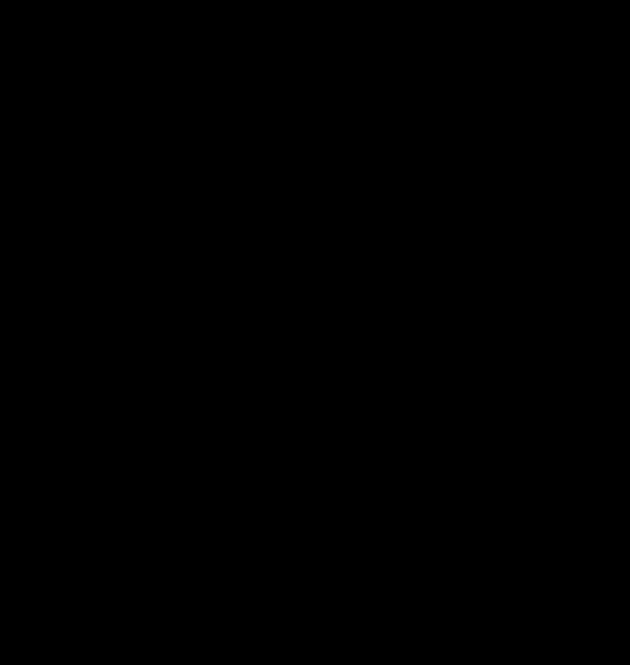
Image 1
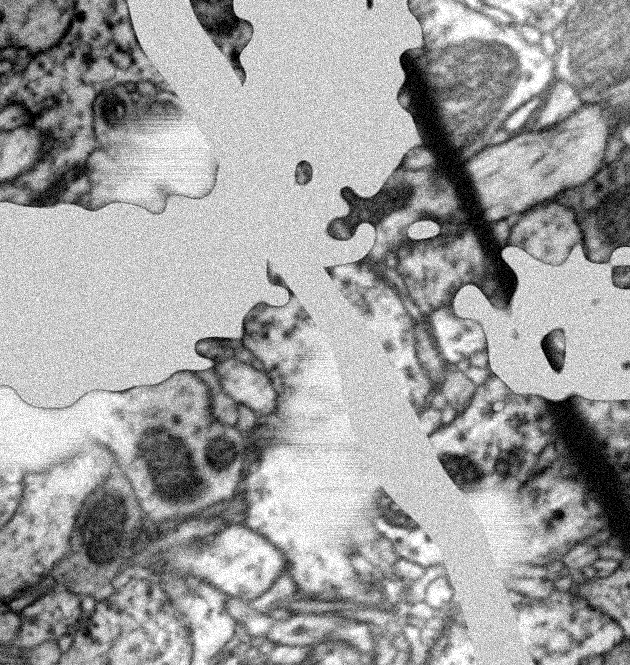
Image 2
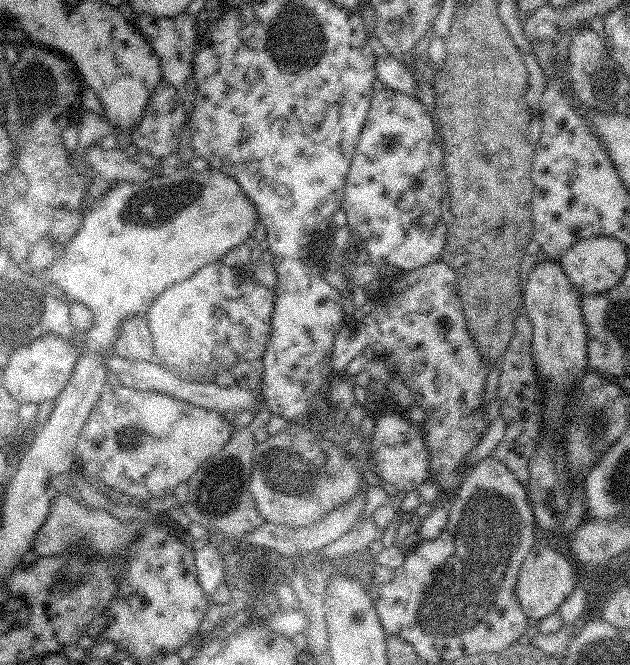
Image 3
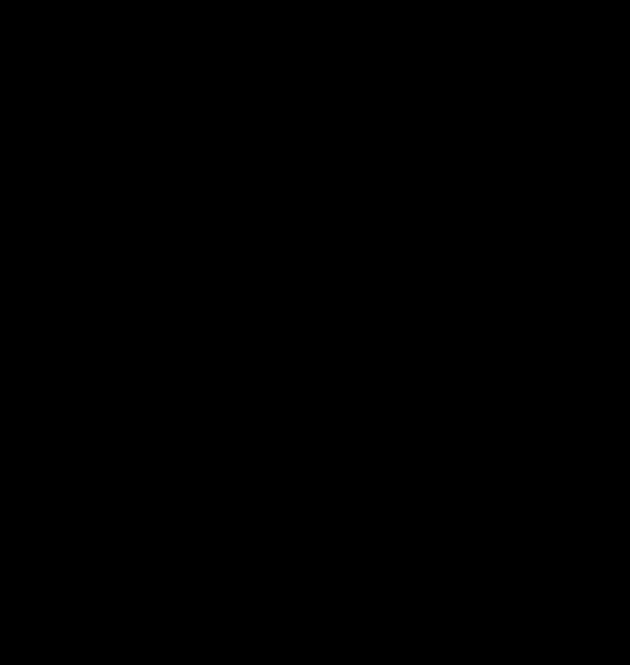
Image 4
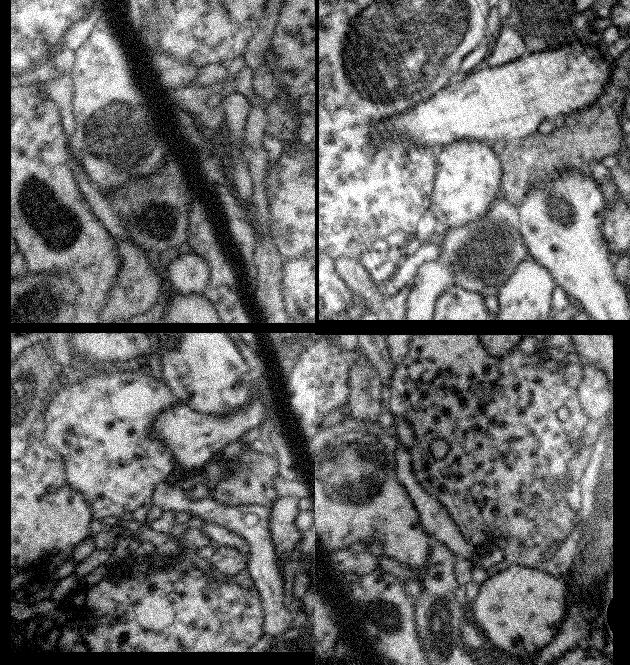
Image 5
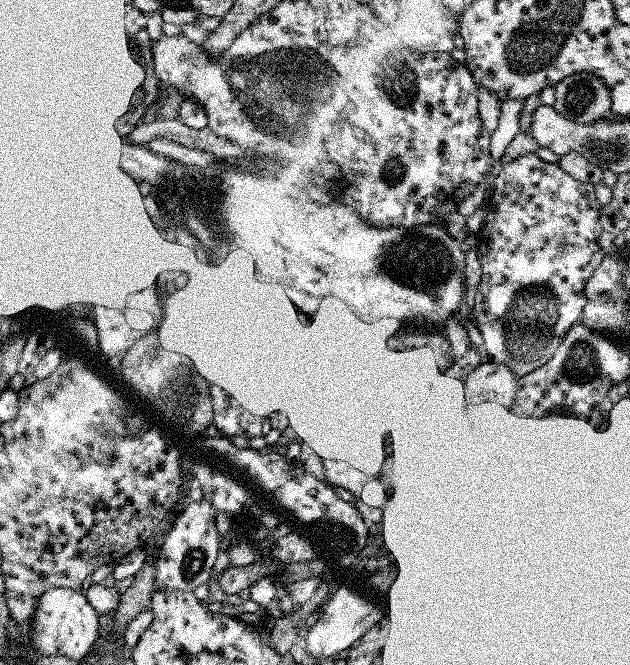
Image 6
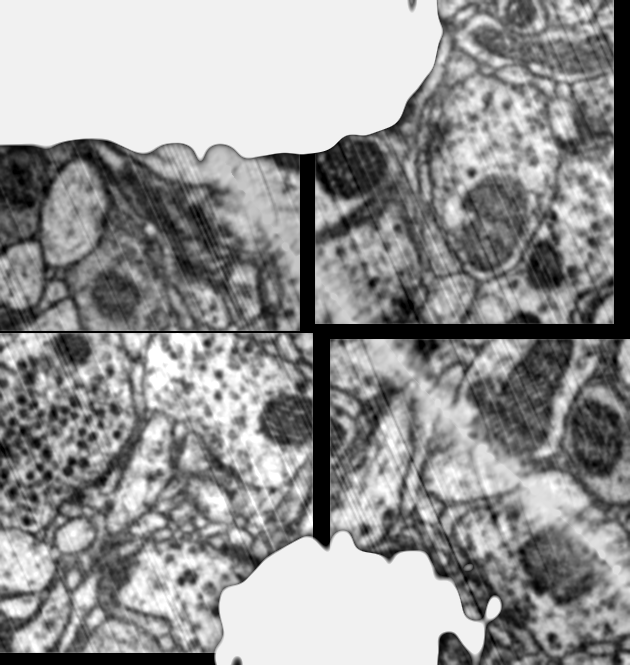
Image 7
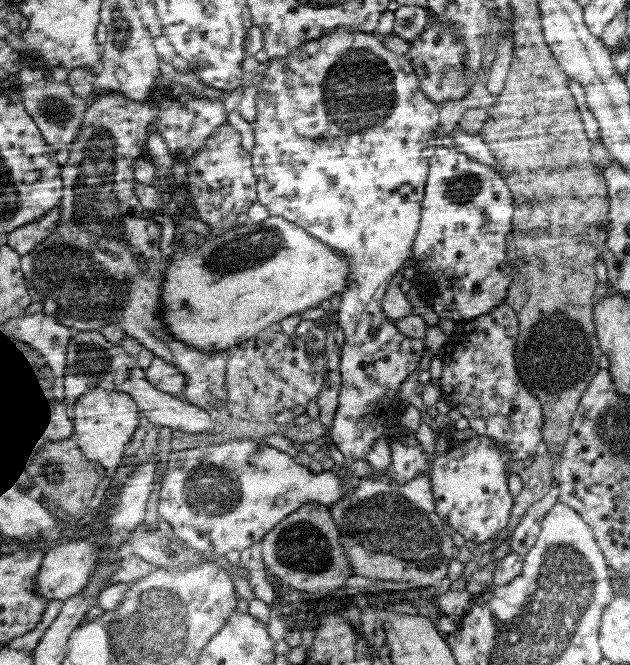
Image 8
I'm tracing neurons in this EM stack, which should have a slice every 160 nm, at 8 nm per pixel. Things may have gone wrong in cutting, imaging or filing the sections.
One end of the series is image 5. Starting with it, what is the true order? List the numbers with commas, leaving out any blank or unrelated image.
5, 2, 7, 6, 8, 3

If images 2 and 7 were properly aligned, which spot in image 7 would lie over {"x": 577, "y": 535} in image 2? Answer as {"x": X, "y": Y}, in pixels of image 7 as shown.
{"x": 168, "y": 497}

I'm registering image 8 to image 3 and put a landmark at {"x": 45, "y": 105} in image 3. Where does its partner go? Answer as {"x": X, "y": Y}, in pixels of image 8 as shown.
{"x": 110, "y": 164}

